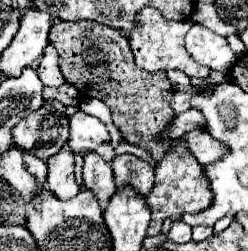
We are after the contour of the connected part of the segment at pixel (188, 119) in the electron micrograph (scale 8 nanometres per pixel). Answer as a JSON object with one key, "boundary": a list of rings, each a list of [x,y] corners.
{"boundary":[[[191,107],[191,109],[187,109],[187,111],[179,113],[179,115],[171,121],[169,131],[165,131],[165,133],[160,136],[160,140],[163,141],[164,138],[175,139],[177,135],[185,135],[185,131],[203,129],[203,127],[205,127],[205,117],[203,117],[203,113],[201,113],[199,109],[195,109],[195,107]]]}

